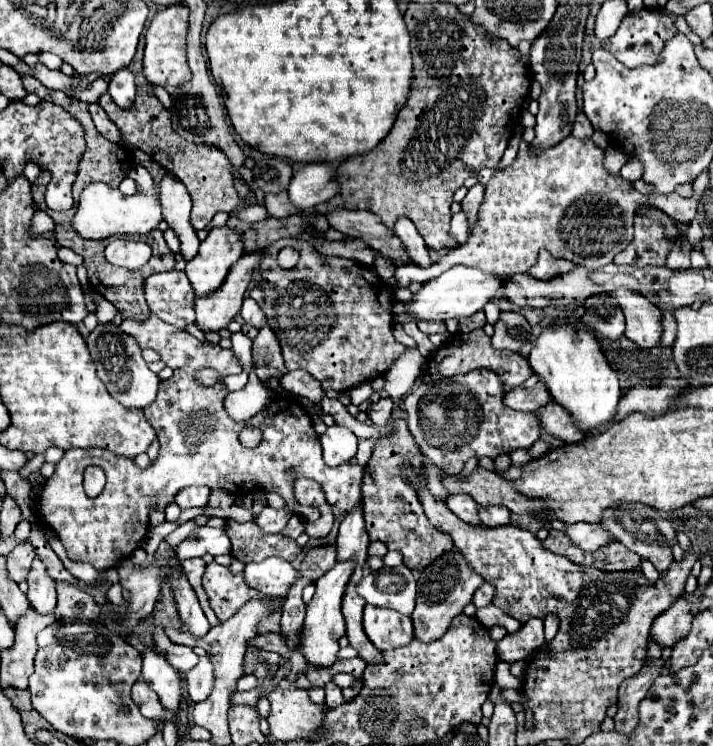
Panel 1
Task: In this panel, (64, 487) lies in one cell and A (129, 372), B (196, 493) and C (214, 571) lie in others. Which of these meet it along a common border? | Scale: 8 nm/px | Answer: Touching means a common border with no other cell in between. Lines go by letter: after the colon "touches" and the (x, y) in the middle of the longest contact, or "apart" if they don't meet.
A: touches (131, 335)
B: touches (191, 486)
C: apart

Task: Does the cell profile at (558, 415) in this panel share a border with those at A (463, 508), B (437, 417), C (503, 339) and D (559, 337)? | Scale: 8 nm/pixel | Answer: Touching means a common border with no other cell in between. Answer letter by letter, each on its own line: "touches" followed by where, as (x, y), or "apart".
A: apart
B: touches (537, 421)
C: apart
D: touches (568, 417)

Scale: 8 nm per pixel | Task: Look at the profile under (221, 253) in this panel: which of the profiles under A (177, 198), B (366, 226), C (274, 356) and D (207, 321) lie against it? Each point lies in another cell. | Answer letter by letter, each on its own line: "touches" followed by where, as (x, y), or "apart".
A: touches (195, 254)
B: apart
C: apart
D: touches (223, 280)

